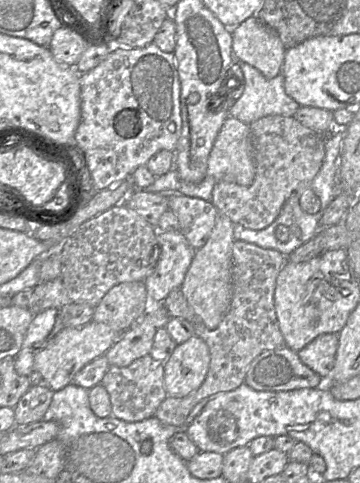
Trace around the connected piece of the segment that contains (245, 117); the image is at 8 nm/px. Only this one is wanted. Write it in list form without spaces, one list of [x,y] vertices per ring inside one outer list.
[[[235,57],[234,63],[241,68],[244,76],[244,91],[229,110],[229,115],[232,118],[236,118],[249,125],[265,116],[293,116],[296,113],[300,105],[286,94],[284,89],[284,76],[282,73],[272,79],[268,79],[259,70],[241,60],[235,59]]]

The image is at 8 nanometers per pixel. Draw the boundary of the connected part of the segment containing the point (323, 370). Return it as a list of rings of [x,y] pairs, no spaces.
[[[326,333],[316,337],[297,352],[303,364],[323,379],[328,379],[335,364],[339,336]]]

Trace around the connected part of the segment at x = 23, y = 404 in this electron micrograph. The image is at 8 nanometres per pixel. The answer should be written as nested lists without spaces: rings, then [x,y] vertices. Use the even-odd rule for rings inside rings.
[[[31,386],[14,407],[15,423],[26,425],[43,420],[53,395],[47,386]]]

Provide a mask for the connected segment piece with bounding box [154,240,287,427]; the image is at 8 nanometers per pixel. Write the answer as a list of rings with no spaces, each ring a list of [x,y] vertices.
[[[235,240],[232,247],[232,300],[227,314],[215,329],[208,329],[187,302],[180,288],[172,290],[162,302],[168,315],[189,321],[194,334],[207,344],[210,365],[201,386],[191,394],[182,397],[167,396],[155,411],[154,417],[164,424],[184,427],[192,408],[201,400],[238,388],[245,381],[252,361],[267,350],[285,346],[275,311],[276,280],[287,261],[277,250],[261,248],[241,240]]]

